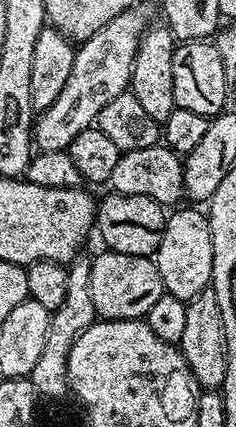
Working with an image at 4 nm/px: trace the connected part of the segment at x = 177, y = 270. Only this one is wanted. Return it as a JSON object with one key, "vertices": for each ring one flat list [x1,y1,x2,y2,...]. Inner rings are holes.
{"vertices":[[180,209,173,217,171,214,165,220,162,243,155,251,154,260,166,292,174,295,179,301,187,303,203,289,209,288,212,284,212,268,214,267,214,243,210,235,207,216,196,209]]}

